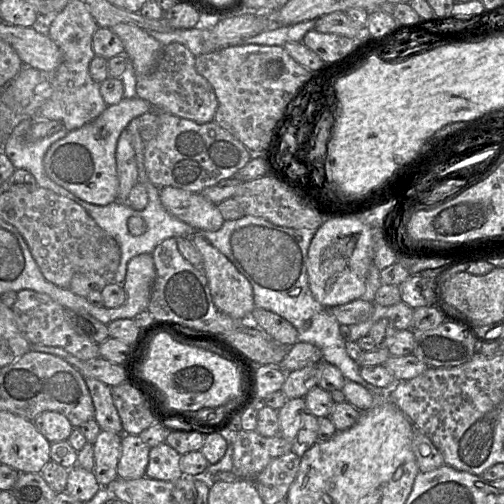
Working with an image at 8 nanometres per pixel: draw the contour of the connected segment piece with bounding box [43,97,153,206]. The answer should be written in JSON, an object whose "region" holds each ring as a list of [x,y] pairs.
{"region":[[[138,97],[123,98],[118,104],[107,106],[96,119],[76,130],[69,131],[64,138],[49,147],[43,159],[47,176],[56,184],[88,203],[105,206],[115,202],[119,189],[116,162],[116,147],[119,136],[132,119],[151,111],[152,108],[149,102]]]}

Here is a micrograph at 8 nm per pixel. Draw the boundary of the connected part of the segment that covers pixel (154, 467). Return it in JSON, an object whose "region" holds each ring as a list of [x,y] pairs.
{"region":[[[163,442],[150,448],[145,476],[150,479],[176,481],[184,474],[180,469],[181,455]]]}

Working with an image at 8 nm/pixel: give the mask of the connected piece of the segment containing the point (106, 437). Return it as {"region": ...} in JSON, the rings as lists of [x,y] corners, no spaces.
{"region":[[[101,430],[93,442],[95,461],[93,472],[100,487],[107,487],[118,478],[117,465],[122,435],[124,434]]]}

